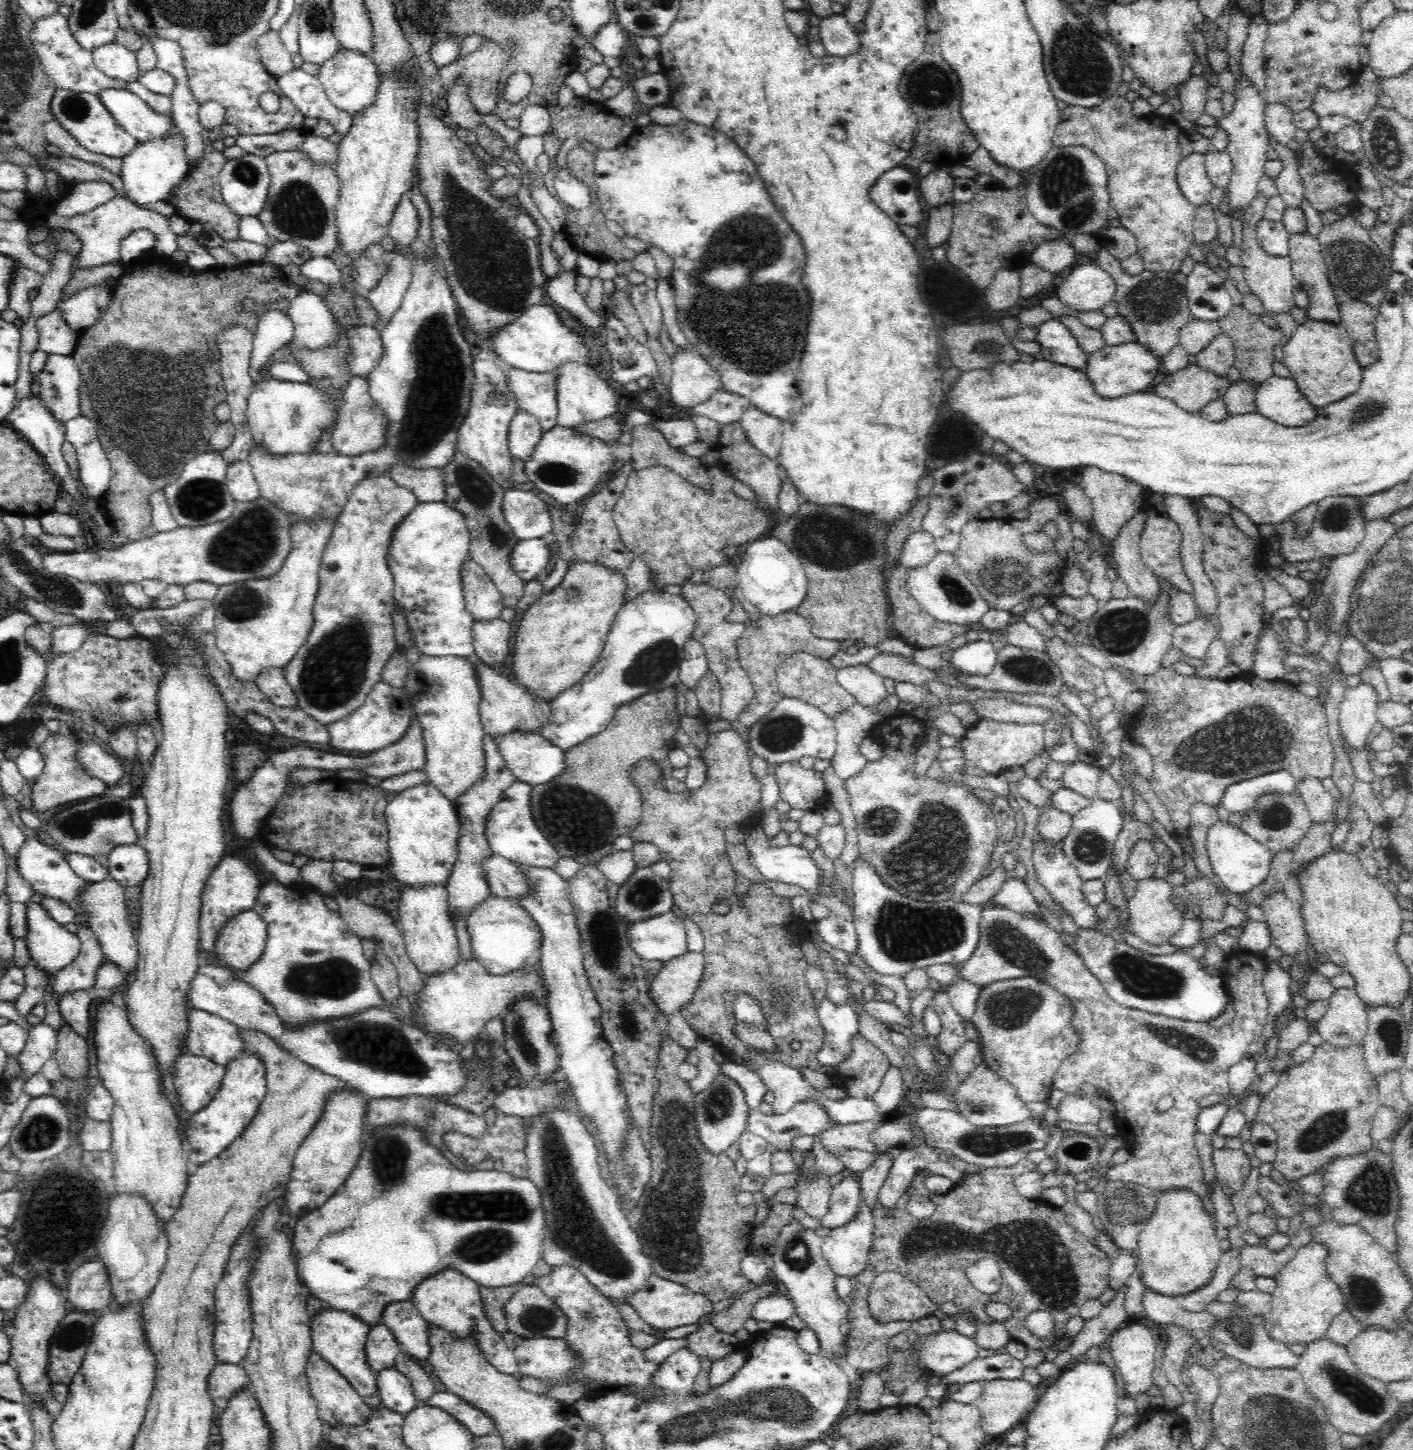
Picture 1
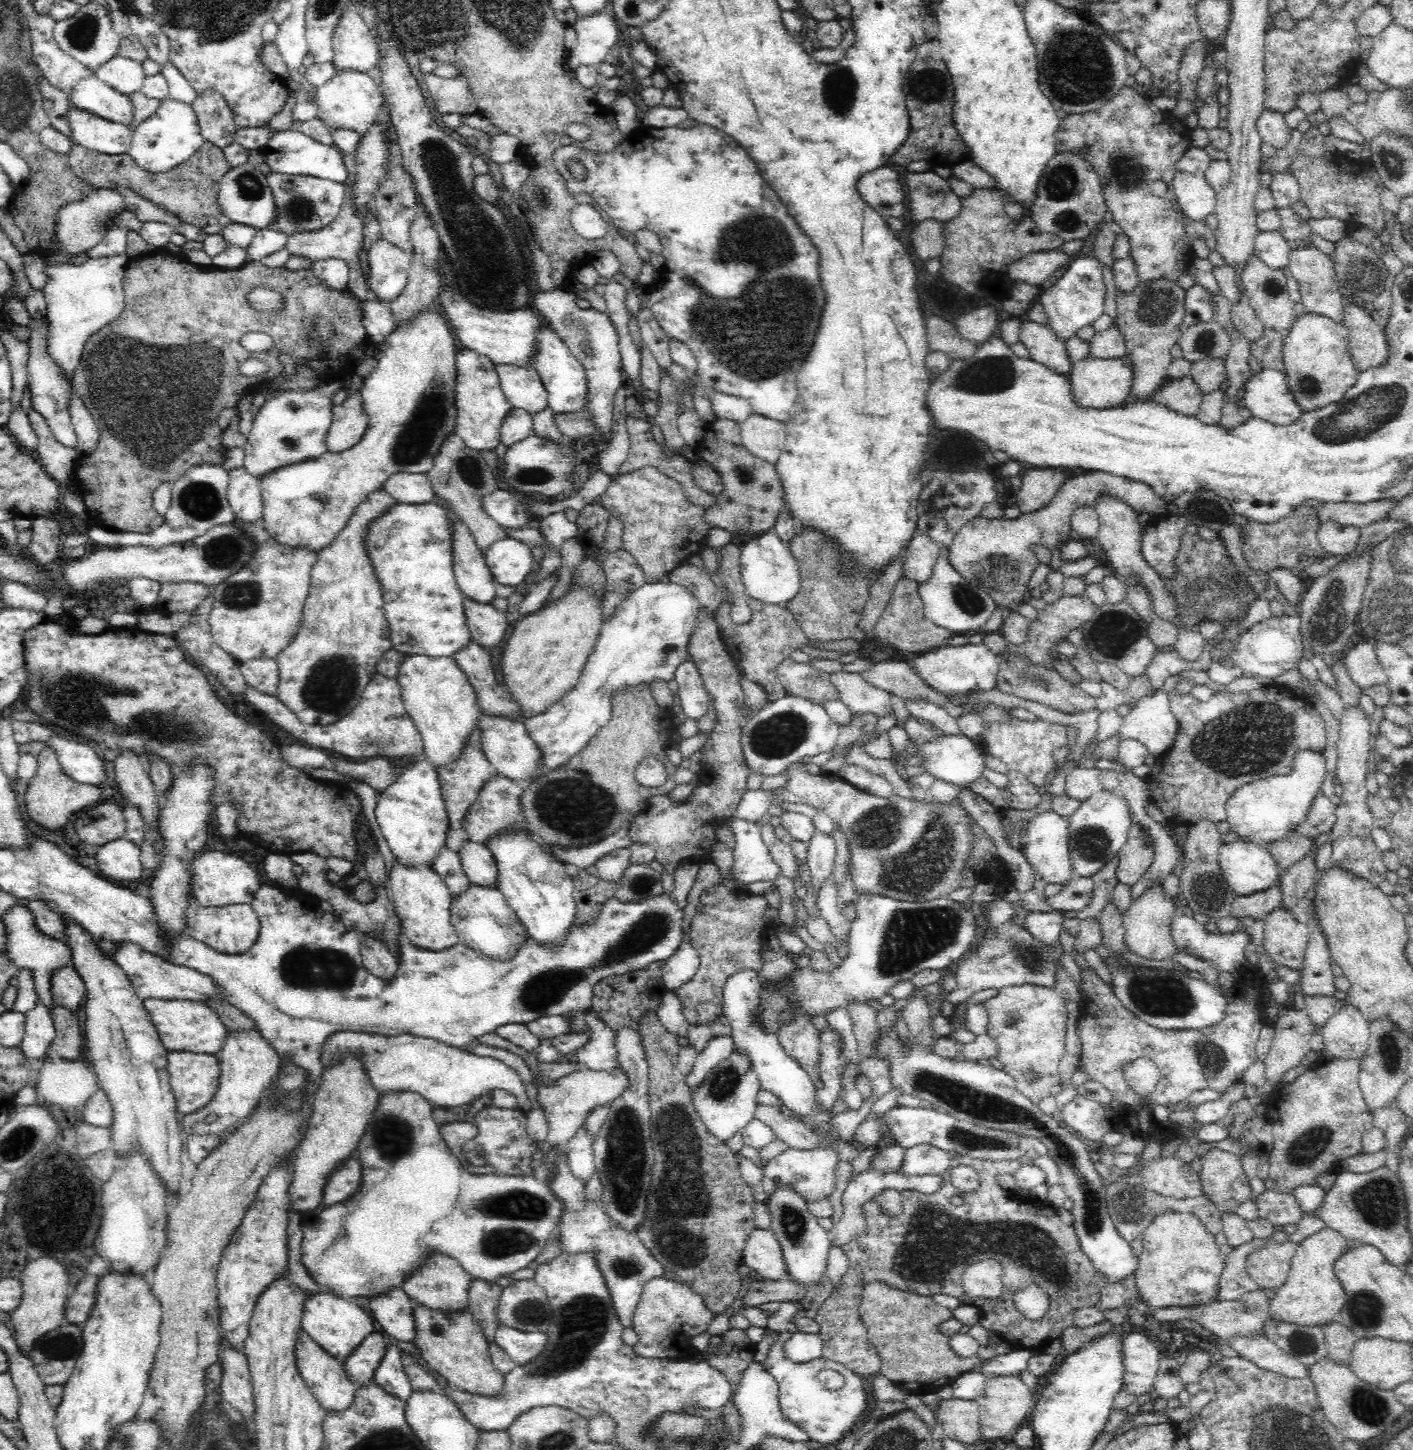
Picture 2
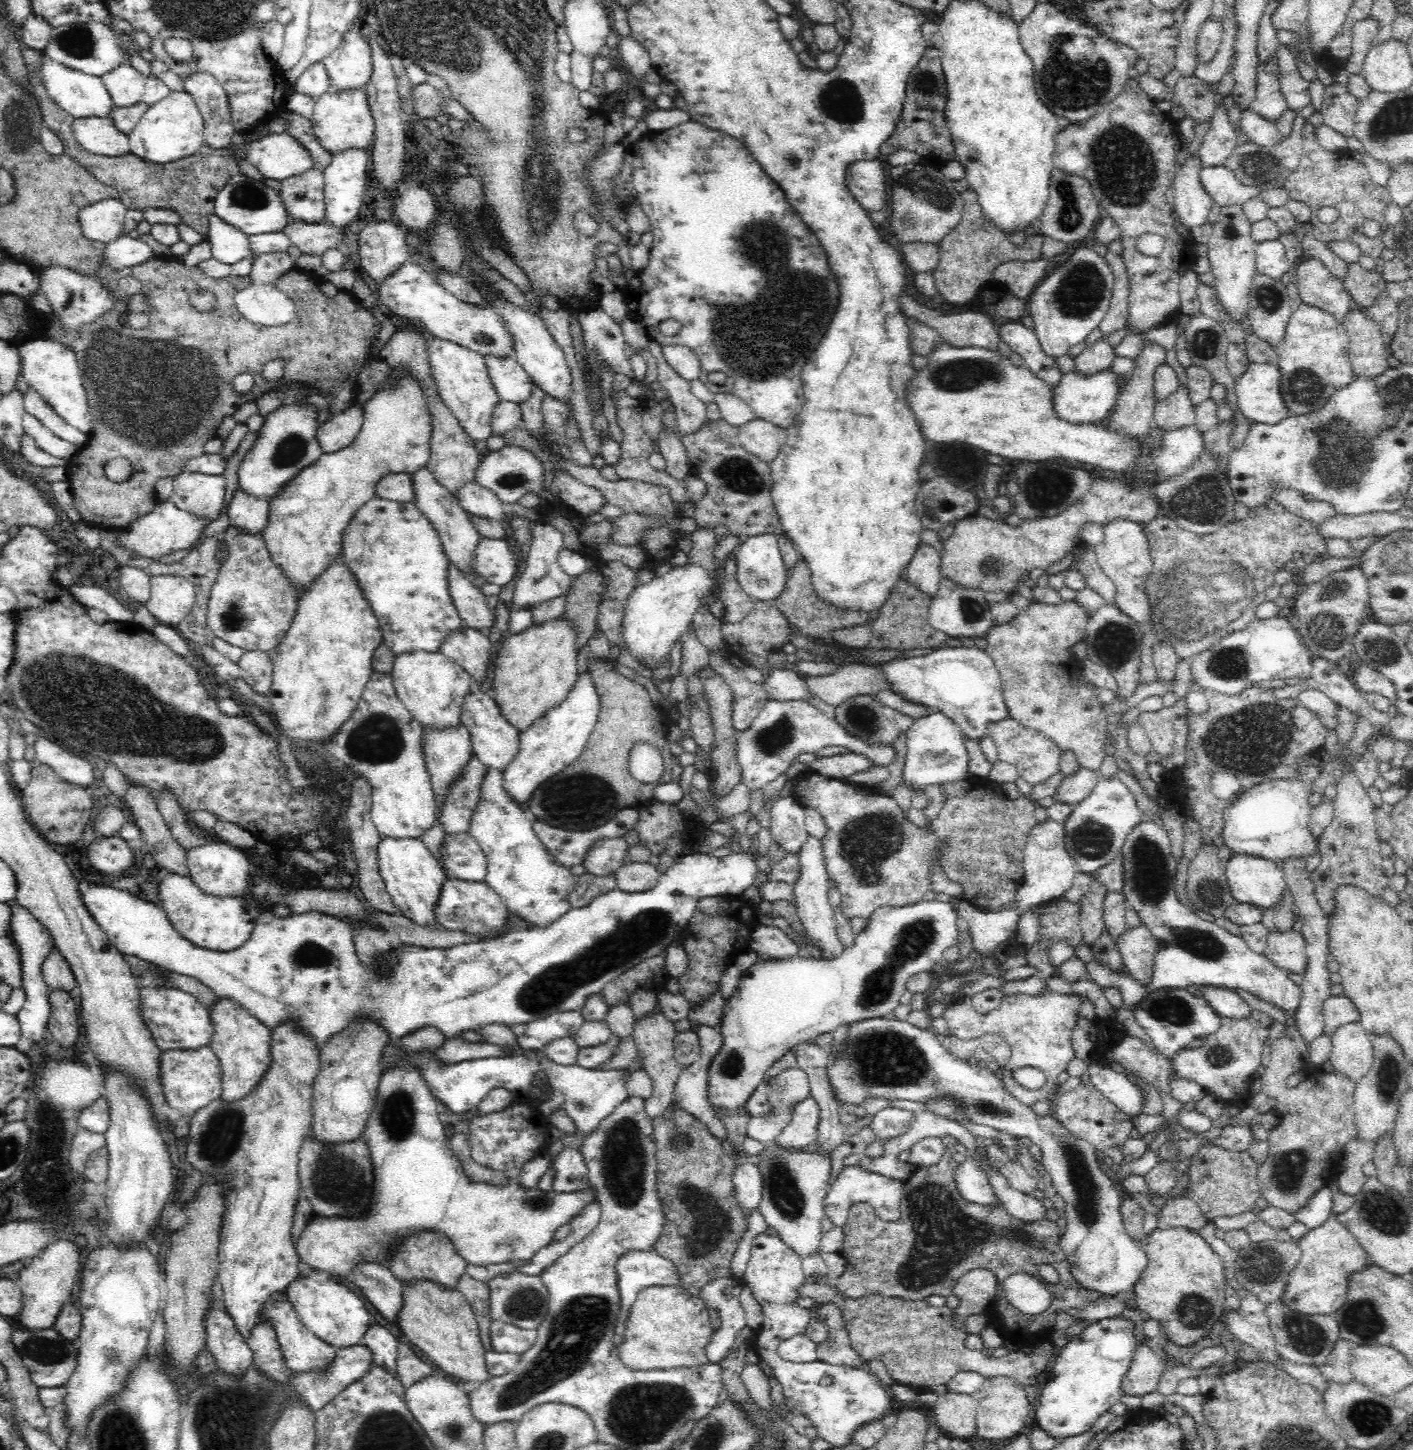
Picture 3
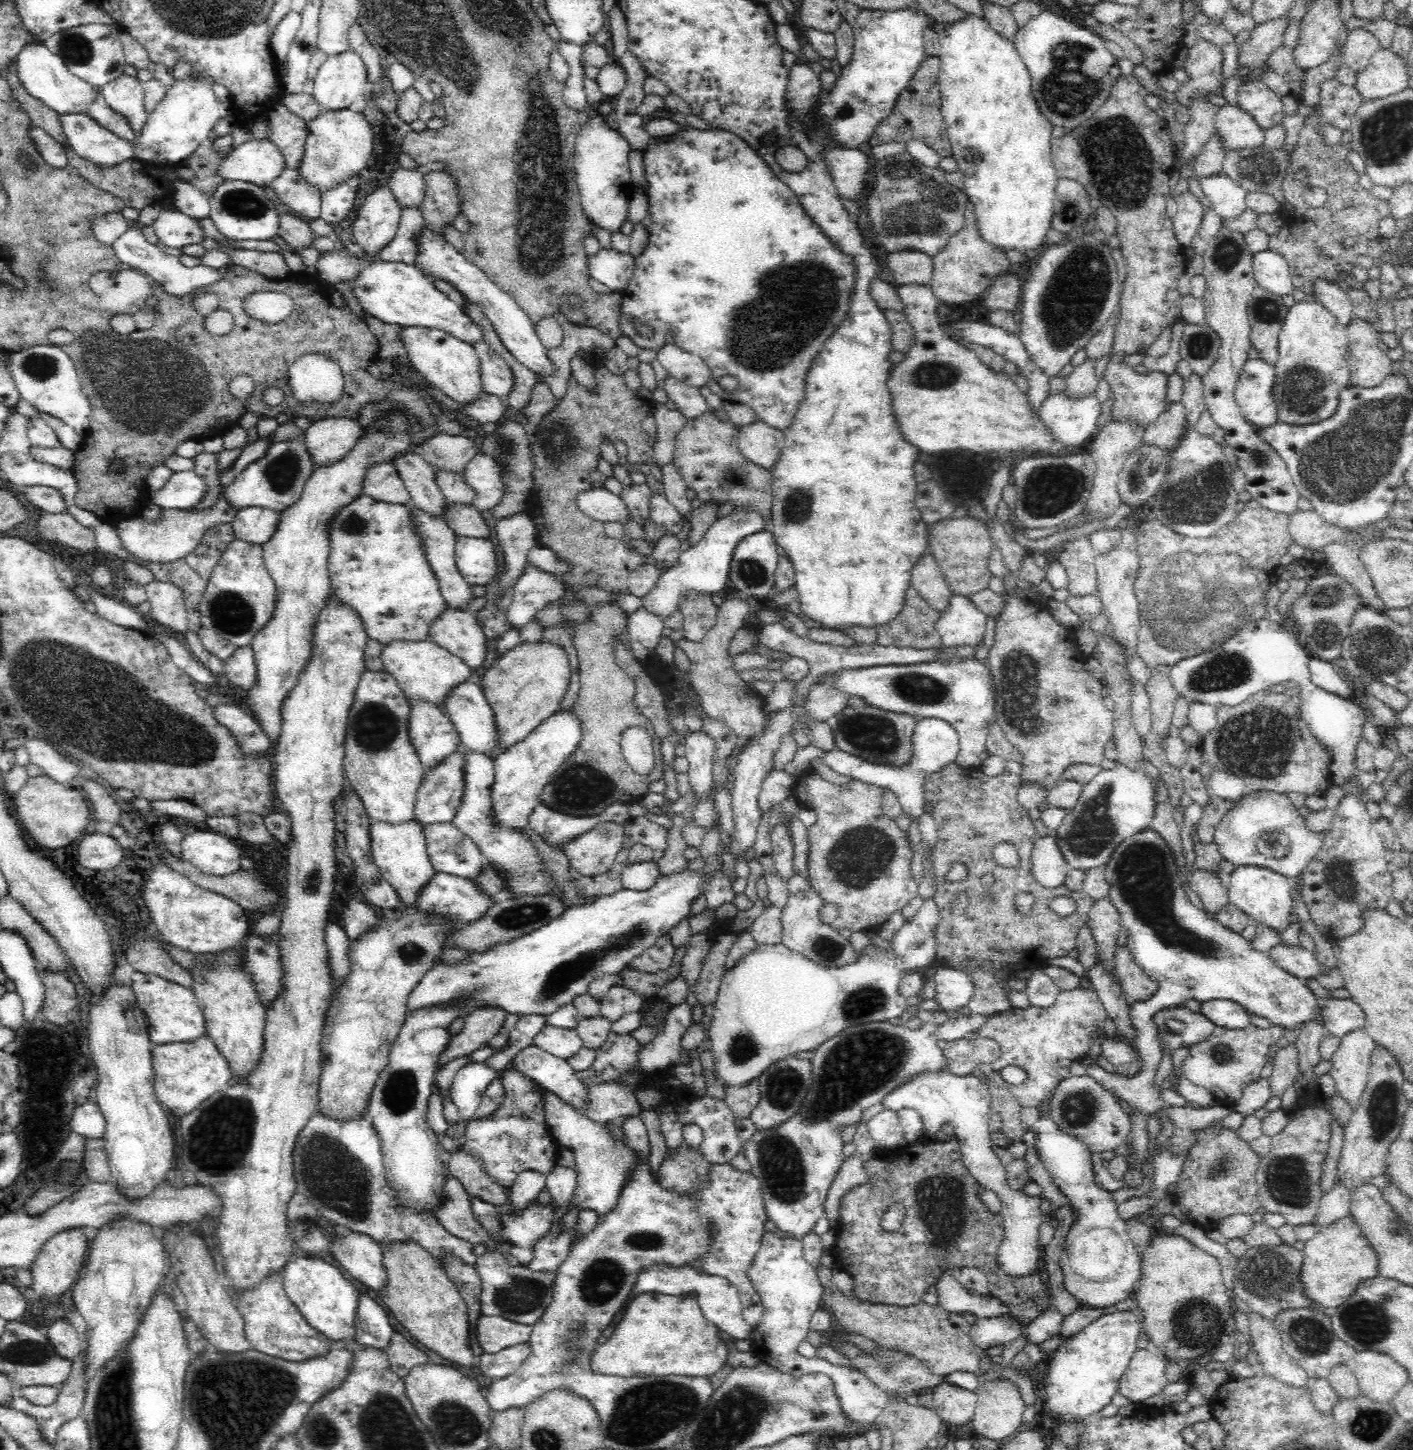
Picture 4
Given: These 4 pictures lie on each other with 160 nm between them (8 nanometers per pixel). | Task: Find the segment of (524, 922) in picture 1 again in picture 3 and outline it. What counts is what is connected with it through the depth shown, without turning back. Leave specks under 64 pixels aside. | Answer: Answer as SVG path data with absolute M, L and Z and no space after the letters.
M446 878L433 908L435 922L444 928L484 935L486 940L500 936L508 910L500 896L486 883Z

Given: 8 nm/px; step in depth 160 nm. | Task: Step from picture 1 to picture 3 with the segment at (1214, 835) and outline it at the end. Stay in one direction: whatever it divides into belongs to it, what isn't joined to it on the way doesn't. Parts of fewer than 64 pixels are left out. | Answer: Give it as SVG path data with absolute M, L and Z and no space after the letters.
M1241 855L1230 858L1224 868L1235 902L1262 911L1280 905L1288 887L1278 865L1268 860Z

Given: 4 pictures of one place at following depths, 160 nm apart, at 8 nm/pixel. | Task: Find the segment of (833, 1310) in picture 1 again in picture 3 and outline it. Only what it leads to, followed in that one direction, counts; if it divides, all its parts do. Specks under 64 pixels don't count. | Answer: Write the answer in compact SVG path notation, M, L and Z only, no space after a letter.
M776 1139L767 1142L758 1154L758 1170L762 1175L763 1191L759 1204L760 1212L777 1235L800 1255L800 1258L819 1251L822 1234L820 1221L825 1216L823 1198L832 1176L834 1160L830 1153L814 1148L784 1147Z

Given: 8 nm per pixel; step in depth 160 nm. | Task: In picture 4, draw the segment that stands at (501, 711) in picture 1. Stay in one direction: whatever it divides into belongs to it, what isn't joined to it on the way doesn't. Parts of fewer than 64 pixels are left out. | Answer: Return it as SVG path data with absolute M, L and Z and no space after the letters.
M446 605L428 625L428 639L459 656L472 670L486 659L486 638L475 613Z

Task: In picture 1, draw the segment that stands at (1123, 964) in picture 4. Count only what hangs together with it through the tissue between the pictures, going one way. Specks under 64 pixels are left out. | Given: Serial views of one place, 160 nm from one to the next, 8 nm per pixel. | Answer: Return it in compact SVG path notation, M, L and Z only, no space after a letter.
M1154 878L1138 881L1137 892L1128 901L1129 933L1150 946L1170 944L1172 937L1180 930L1182 921L1186 917L1185 914L1175 909L1174 902L1173 887L1167 881Z

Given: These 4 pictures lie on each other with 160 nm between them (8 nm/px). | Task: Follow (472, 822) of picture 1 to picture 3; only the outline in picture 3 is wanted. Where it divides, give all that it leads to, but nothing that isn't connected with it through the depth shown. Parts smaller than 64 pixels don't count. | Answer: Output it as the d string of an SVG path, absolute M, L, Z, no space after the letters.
M424 725L421 728L420 742L431 787L438 800L445 795L460 767L473 755L469 732L462 725Z

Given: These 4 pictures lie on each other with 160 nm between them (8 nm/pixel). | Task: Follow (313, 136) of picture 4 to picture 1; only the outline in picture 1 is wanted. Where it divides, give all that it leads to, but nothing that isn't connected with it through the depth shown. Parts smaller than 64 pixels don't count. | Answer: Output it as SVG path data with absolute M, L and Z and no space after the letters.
M338 50L332 58L320 65L320 74L317 77L325 90L328 100L338 110L347 112L350 116L360 114L366 108L374 106L374 102L378 98L380 79L371 57L358 56L357 54L351 54L351 52Z

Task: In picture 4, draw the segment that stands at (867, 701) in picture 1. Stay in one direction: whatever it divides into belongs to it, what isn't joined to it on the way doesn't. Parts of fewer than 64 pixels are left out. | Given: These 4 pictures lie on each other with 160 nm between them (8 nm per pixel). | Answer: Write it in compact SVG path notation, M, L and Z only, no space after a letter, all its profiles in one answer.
M848 706L825 723L831 728L834 749L890 769L903 768L912 762L917 717L884 712L871 706Z

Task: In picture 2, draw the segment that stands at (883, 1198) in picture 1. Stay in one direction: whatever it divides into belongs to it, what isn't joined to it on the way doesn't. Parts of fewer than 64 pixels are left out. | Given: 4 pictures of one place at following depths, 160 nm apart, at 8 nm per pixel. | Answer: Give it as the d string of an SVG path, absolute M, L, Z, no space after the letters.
M930 1143L915 1144L906 1149L900 1169L910 1175L940 1175L949 1166L950 1157L945 1150Z

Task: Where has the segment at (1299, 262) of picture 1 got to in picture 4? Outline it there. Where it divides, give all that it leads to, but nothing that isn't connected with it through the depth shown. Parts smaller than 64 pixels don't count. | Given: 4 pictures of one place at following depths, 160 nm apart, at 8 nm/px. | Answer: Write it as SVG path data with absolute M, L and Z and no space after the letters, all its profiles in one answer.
M1316 280L1314 291L1316 291L1315 300L1322 303L1341 325L1346 327L1352 322L1353 304L1346 292L1325 280Z

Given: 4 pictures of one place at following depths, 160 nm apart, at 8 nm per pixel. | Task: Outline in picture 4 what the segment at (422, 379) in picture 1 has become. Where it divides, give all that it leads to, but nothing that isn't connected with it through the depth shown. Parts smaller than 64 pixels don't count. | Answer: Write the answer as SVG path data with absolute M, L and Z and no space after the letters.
M384 414L377 422L363 430L360 440L354 444L339 462L332 466L315 468L300 500L281 513L278 530L266 544L262 544L263 561L275 584L276 594L269 621L252 637L256 674L253 685L247 690L244 702L265 738L270 752L274 752L282 726L282 704L294 690L314 656L314 636L318 616L328 606L331 591L327 569L329 542L325 524L345 504L362 495L364 471L370 463L390 461L398 453L412 452L408 440L409 421L401 414L388 417Z

